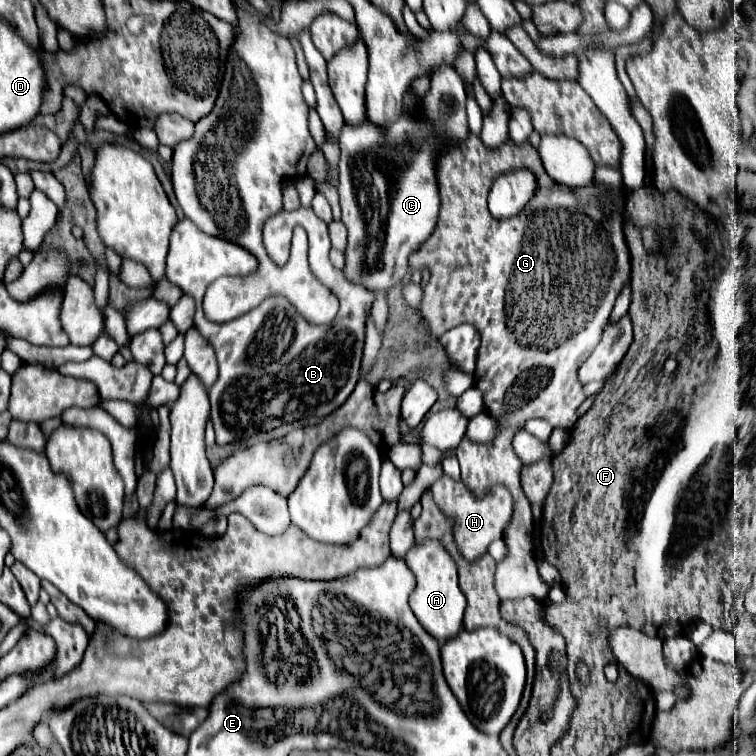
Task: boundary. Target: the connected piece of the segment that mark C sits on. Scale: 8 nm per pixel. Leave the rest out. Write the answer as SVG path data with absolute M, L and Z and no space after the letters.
M444 68L432 74L432 88L422 98L422 118L408 120L400 118L392 124L392 132L376 132L372 124L344 124L338 136L340 142L340 208L342 222L348 228L348 246L344 252L344 278L354 284L360 284L368 290L388 290L398 284L408 272L408 256L416 252L420 244L432 234L436 224L440 196L436 194L436 156L444 142L460 142L468 134L464 84L458 80L458 74L452 68Z

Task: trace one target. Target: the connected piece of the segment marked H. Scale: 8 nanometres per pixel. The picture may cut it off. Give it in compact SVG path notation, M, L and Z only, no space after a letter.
M442 476L438 478L432 488L430 488L434 502L438 504L438 508L448 516L448 520L452 522L452 534L458 546L458 552L466 558L466 560L478 560L482 554L486 554L488 546L498 540L504 532L504 528L510 524L508 520L512 520L512 512L514 512L514 504L512 504L512 496L504 486L496 486L492 488L484 498L474 498L470 492L466 494L464 484L452 480L450 476Z

